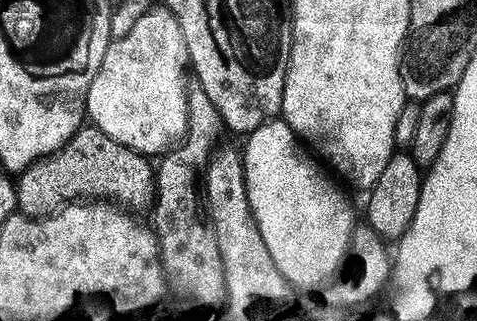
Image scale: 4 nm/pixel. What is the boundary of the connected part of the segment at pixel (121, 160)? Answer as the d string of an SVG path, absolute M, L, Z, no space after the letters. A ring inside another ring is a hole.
M83 126L69 139L58 152L45 156L16 177L17 208L26 216L40 218L46 214L53 214L62 207L63 202L77 202L82 198L104 198L109 202L125 202L133 200L137 192L144 188L152 189L155 184L155 168L150 157L131 150L115 138L103 134L96 126Z

